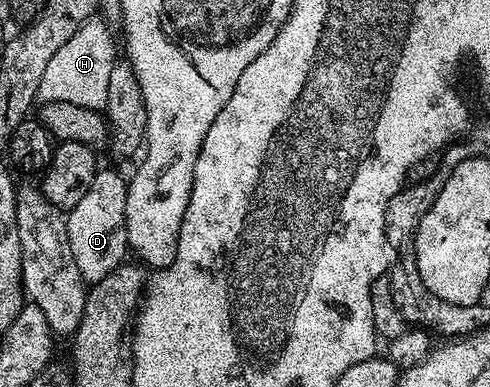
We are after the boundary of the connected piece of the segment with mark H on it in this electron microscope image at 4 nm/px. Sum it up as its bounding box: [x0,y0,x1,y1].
[38,21,118,111]

